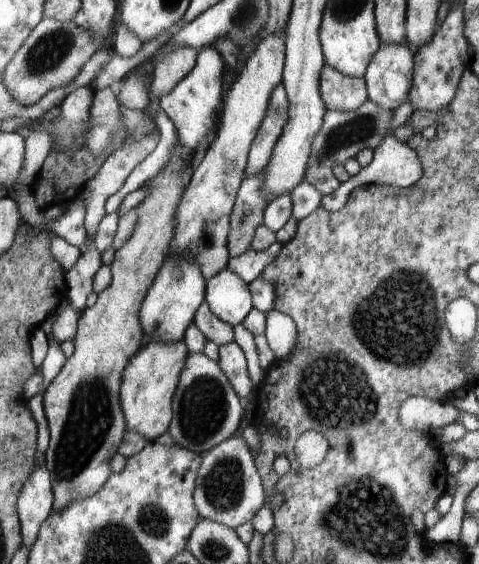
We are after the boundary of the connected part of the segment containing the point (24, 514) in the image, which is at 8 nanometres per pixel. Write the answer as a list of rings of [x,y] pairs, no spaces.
[[[35,464],[19,492],[17,514],[19,515],[22,544],[27,548],[37,540],[39,528],[53,508],[52,482],[45,464]]]

